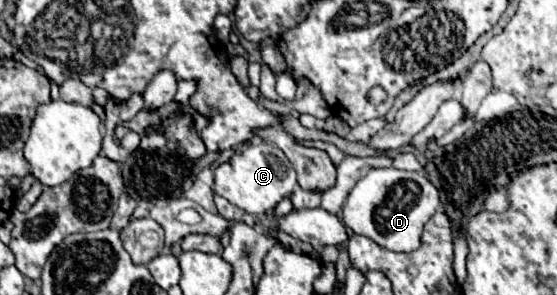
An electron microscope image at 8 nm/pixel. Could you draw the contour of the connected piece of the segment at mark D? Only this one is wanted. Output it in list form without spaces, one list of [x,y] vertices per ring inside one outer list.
[[[379,168],[363,176],[343,206],[343,224],[359,236],[365,236],[393,252],[413,252],[421,244],[421,232],[427,220],[439,208],[439,190],[421,174],[397,168]]]

